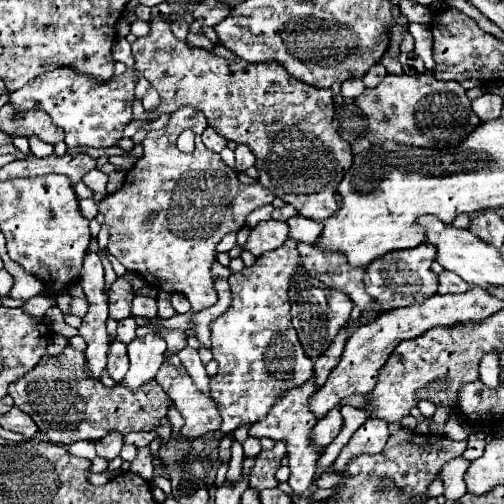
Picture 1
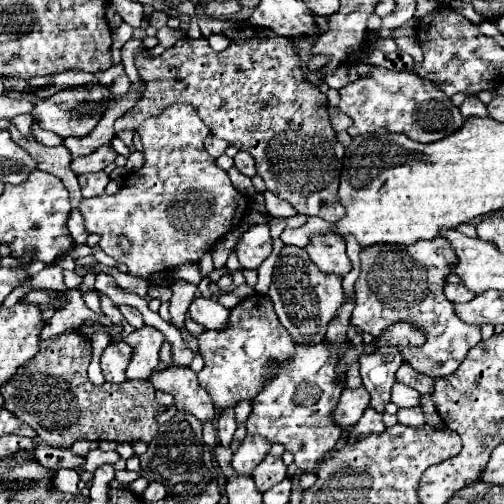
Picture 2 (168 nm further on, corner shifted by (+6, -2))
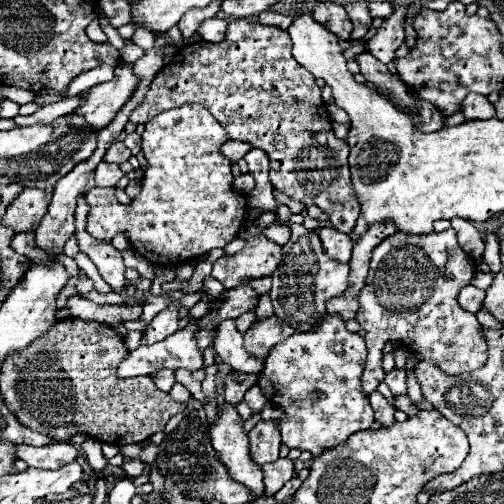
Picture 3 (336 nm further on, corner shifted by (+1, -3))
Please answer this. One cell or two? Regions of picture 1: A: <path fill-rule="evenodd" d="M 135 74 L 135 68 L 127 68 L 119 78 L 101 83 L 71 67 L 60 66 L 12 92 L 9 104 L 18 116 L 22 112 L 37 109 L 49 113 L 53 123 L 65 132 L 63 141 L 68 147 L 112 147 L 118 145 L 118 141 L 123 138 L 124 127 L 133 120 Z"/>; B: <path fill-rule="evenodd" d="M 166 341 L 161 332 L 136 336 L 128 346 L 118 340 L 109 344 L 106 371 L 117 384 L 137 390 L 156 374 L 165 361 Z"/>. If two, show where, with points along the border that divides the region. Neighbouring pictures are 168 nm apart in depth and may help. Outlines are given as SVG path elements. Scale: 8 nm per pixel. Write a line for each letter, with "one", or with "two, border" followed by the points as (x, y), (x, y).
A: one
B: two, border (127, 346), (128, 367), (120, 381), (121, 383)

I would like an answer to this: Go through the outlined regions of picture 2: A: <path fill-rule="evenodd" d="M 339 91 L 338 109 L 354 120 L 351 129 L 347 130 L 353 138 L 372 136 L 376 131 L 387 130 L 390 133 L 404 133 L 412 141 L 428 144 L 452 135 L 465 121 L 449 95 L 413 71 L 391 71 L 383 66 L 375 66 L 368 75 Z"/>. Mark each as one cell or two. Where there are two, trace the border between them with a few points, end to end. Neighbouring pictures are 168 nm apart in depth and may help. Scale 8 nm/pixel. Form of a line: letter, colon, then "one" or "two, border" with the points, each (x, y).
A: one

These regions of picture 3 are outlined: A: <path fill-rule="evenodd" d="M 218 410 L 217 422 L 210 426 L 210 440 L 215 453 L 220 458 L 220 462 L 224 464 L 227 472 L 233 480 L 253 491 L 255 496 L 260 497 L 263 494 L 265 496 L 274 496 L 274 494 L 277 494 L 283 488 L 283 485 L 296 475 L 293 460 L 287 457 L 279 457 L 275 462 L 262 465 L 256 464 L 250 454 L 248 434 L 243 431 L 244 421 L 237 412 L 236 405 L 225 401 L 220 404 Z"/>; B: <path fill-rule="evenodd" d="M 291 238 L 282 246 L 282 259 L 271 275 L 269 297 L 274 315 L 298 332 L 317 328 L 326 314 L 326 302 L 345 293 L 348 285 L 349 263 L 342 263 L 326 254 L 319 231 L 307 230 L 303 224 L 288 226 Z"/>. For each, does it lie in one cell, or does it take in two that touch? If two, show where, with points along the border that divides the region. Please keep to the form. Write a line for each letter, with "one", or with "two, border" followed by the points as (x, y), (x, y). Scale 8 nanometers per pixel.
A: two, border (261, 465), (263, 479), (264, 493)
B: one

